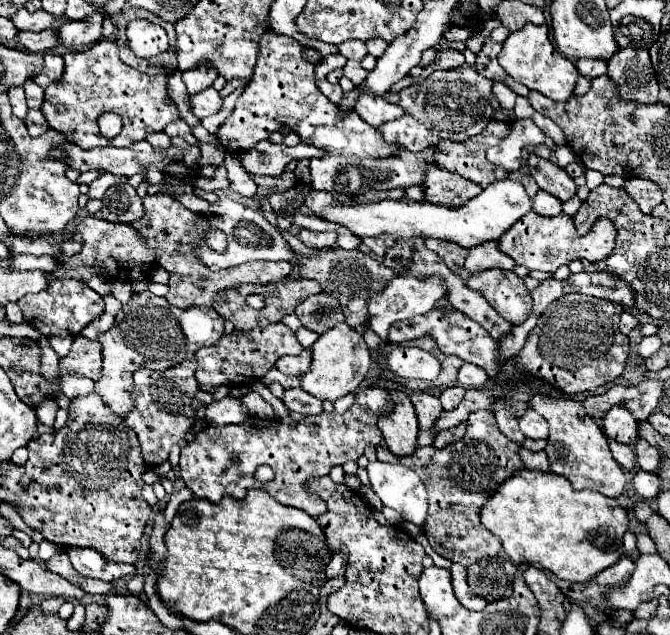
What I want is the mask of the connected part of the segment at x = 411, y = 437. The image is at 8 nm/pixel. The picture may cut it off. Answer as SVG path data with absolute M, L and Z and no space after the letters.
M393 389L389 391L389 395L393 399L393 411L379 417L377 425L385 437L389 451L399 457L405 457L411 455L411 451L415 451L415 439L419 433L415 409L407 393Z

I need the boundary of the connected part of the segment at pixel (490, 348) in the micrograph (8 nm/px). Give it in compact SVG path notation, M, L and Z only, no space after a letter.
M435 307L425 317L413 317L403 323L393 323L391 331L389 331L389 341L403 343L403 341L411 341L411 339L417 339L423 335L431 335L443 353L461 357L467 363L475 363L475 365L483 367L491 379L499 377L503 365L499 363L499 351L497 351L495 341L491 341L491 335L485 329L479 329L479 325L475 325L475 321L471 321L469 317L463 317L463 313L449 309L449 307Z

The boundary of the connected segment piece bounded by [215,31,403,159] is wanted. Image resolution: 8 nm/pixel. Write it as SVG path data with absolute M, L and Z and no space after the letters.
M265 31L259 39L257 65L253 77L239 95L235 109L225 119L225 123L215 133L227 151L243 153L255 147L259 141L267 139L269 133L279 131L279 125L291 125L305 143L325 149L331 155L359 157L359 159L385 159L399 155L403 147L383 139L381 131L365 123L355 111L347 117L339 117L339 105L331 103L315 85L313 65L307 65L301 57L303 45L293 37L279 35L275 31Z

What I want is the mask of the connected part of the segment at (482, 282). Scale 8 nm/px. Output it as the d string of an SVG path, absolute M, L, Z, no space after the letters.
M487 269L467 279L469 289L479 289L489 305L511 325L521 325L531 313L531 293L513 271Z

